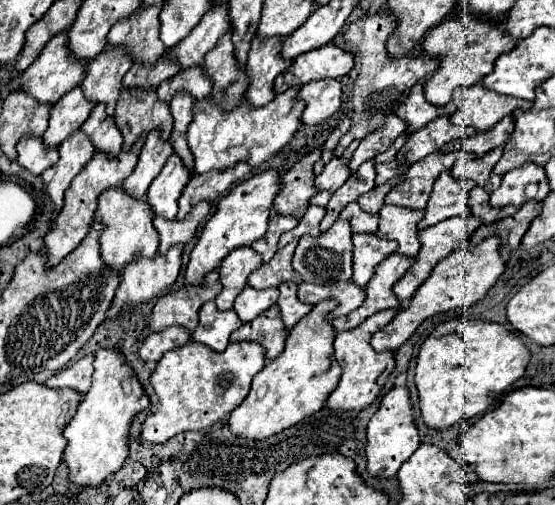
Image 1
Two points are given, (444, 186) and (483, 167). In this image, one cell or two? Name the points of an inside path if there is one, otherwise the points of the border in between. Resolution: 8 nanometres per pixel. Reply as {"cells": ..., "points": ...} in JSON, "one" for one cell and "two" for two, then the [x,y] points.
{"cells":"two","points":[[452,171],[453,176],[462,179],[470,178],[471,180],[474,180],[476,182],[476,185]]}

